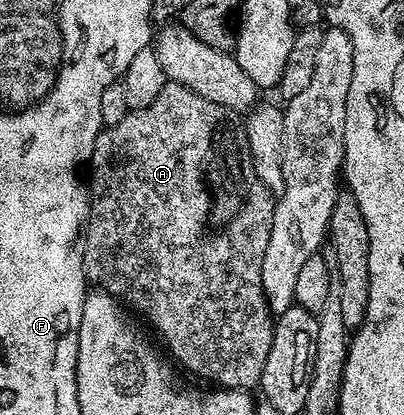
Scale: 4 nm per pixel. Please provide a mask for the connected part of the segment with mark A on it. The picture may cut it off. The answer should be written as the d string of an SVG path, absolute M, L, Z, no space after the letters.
M168 82L147 108L128 111L127 116L117 122L117 126L104 127L100 131L89 157L89 168L90 164L89 211L81 237L83 273L87 275L88 281L110 292L116 301L122 302L132 313L140 312L155 327L156 334L167 343L172 356L170 359L180 369L188 368L193 375L212 380L212 385L221 388L258 389L259 379L265 370L265 358L269 358L269 346L273 346L275 329L273 313L267 306L267 297L263 295L261 262L265 258L265 246L269 246L269 230L273 230L276 197L272 196L253 170L247 130L240 117L230 108L209 102L209 98L201 98L185 86Z

